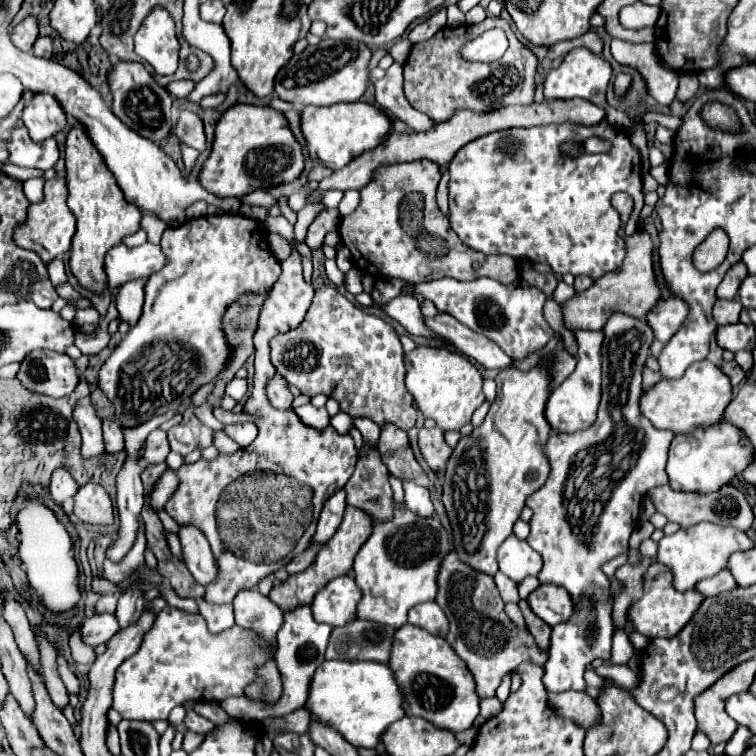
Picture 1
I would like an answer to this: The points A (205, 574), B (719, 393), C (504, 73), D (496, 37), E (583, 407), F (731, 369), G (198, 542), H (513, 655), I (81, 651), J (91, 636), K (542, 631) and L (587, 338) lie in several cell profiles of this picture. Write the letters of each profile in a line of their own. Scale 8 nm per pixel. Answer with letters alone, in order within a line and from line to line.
A G
B
C
D
E L
F
H
I
J
K

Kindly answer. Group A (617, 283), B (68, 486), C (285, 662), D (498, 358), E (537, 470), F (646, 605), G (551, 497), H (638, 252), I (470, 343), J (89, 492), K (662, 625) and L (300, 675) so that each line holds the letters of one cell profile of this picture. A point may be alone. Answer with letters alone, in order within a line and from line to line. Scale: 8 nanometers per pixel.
A H
B
C L
D I
E
F K
G
J

